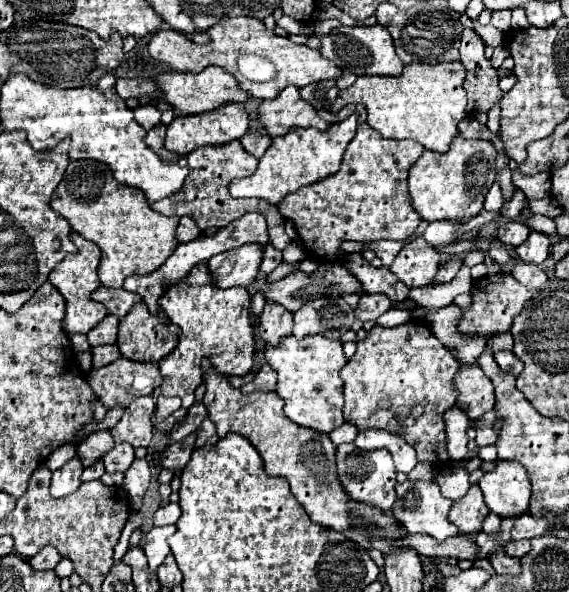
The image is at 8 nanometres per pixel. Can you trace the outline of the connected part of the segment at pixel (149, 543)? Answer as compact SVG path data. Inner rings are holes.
M162 526L162 528L152 528L144 536L144 554L148 558L148 570L154 574L158 566L164 562L164 558L170 554L168 546L168 536L176 530L176 526Z

